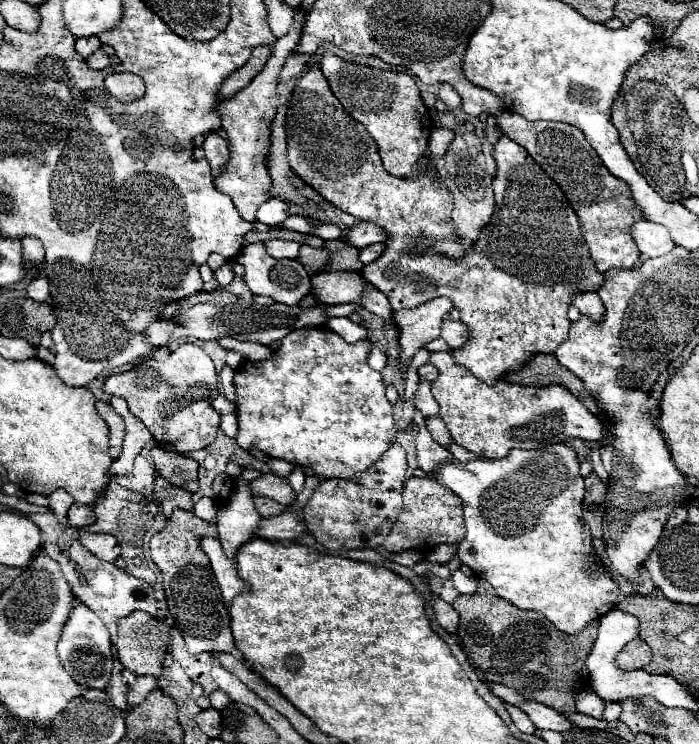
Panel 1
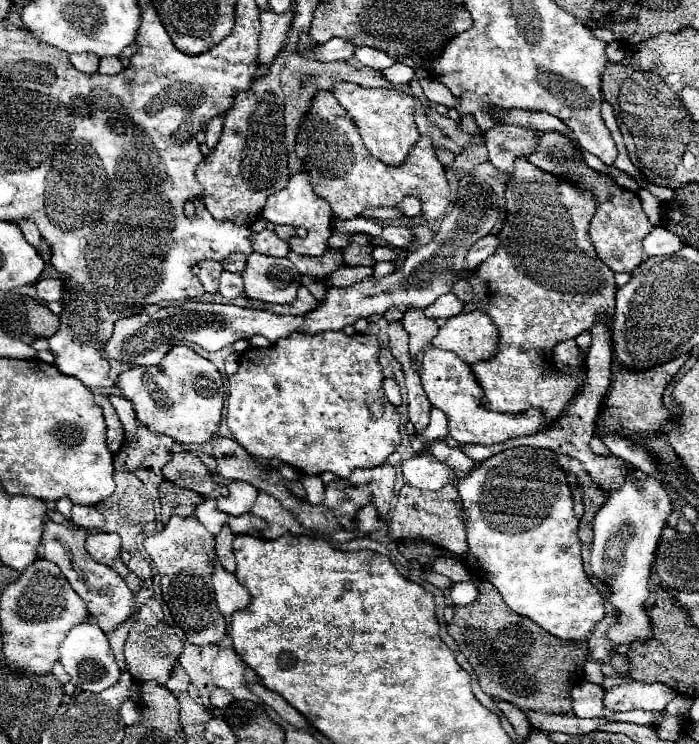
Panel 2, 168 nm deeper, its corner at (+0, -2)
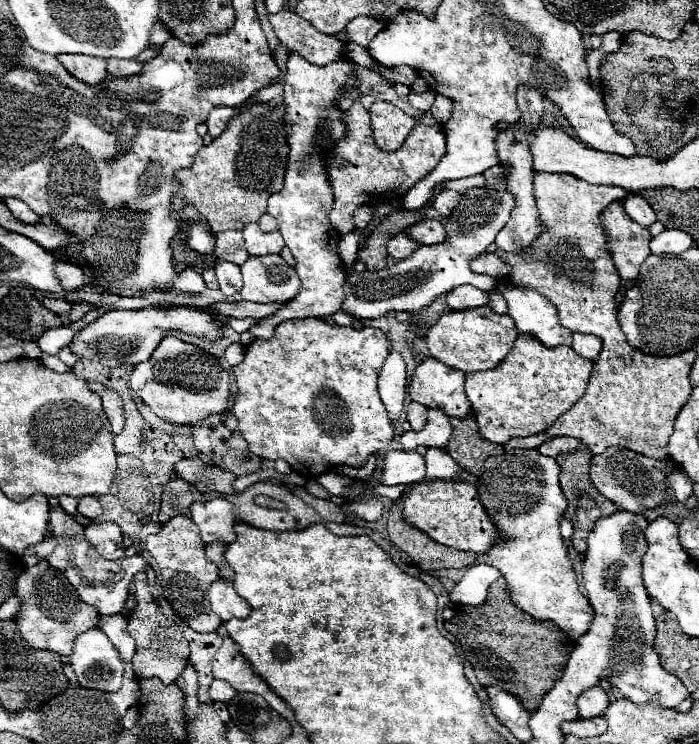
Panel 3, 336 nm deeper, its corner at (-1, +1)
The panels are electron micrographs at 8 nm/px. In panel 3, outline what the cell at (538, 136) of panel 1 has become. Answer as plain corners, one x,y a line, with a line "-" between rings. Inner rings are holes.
621,201
611,203
603,211
601,221
603,221
603,227
607,229
609,251
613,255
613,261
619,269
621,279
625,281
635,279
647,255
651,255
649,229
631,221

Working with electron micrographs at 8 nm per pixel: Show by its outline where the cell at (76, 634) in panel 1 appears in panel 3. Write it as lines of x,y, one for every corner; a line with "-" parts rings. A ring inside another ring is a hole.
101,629
79,635
71,655
73,669
81,687
115,693
123,681
123,659

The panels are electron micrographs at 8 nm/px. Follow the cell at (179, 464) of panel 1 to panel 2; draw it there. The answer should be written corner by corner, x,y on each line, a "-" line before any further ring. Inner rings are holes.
190,452
172,454
172,460
162,468
162,474
166,480
174,482
180,488
194,490
198,494
212,494
214,482
206,466

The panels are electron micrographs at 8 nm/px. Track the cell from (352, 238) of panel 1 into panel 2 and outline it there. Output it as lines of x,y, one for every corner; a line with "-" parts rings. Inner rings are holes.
390,224
390,226
384,226
384,228
382,228
380,238
386,240
388,246
398,248
398,250
404,250
404,248
408,246
408,242
412,240
412,232
408,230
408,226
402,226
402,224

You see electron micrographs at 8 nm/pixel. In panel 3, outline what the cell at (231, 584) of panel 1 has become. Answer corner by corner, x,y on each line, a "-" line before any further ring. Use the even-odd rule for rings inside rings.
217,579
209,587
209,601
211,601
213,613
217,613
221,617
221,621
229,621
233,617
241,619
241,617
247,617
251,613
249,603
235,593
231,581

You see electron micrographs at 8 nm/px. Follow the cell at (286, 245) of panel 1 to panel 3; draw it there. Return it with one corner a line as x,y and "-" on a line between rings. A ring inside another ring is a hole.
249,223
243,229
243,239
249,255
269,255
269,253
279,253
283,249
283,237
279,231
273,233
263,233
257,223

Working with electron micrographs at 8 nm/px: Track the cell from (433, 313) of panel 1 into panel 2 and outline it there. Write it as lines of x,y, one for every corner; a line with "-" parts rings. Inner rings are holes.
448,292
448,294
440,296
432,306
424,308
424,314
426,314
428,318
432,318
432,320
438,320
438,318
452,318
452,316
460,314
462,308
464,308
464,304
462,304
452,292

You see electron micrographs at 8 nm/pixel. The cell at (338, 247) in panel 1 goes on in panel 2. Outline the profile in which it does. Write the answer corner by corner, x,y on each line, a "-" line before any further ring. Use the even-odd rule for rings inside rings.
354,234
346,248
342,248
344,264
346,266
374,266
372,260
372,244
368,240
368,234

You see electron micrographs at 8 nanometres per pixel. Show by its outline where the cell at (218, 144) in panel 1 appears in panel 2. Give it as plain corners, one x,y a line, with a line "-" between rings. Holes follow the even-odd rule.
216,116
216,118
208,124
208,128
206,128
206,146
208,146
210,150
214,150
220,136
222,136
222,116

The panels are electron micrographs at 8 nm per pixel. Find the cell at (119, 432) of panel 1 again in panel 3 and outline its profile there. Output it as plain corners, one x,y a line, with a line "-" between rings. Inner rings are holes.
87,381
87,385
103,399
103,411
109,417
113,433
119,435
123,431
123,403
121,403
119,395
113,389
109,389
103,383
99,383
99,381

